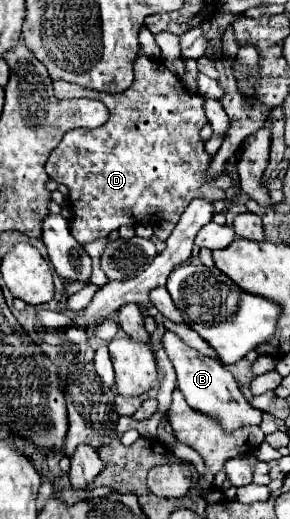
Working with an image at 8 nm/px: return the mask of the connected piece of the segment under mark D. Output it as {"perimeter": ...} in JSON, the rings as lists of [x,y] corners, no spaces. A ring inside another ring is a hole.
{"perimeter":[[[140,55],[138,59],[136,59],[136,63],[134,63],[134,75],[136,75],[136,79],[134,79],[134,83],[132,83],[132,87],[128,89],[128,91],[124,91],[124,93],[120,93],[120,95],[110,95],[110,93],[100,93],[100,91],[90,91],[90,89],[84,89],[84,87],[78,87],[78,85],[72,85],[72,83],[66,83],[66,81],[54,81],[54,95],[56,95],[56,99],[78,99],[78,97],[86,97],[86,99],[98,99],[98,101],[102,101],[108,109],[110,109],[110,119],[106,121],[106,125],[102,125],[102,127],[98,127],[98,129],[74,129],[74,131],[68,131],[64,137],[62,137],[62,141],[58,143],[58,147],[50,153],[50,157],[48,157],[48,163],[46,163],[46,173],[50,175],[50,179],[54,179],[56,183],[62,183],[62,185],[66,185],[68,189],[70,189],[70,209],[74,209],[72,211],[72,235],[74,235],[74,239],[78,241],[78,243],[88,243],[88,241],[94,241],[94,239],[100,239],[100,237],[108,237],[108,233],[110,231],[114,231],[114,229],[118,229],[118,227],[122,227],[122,225],[144,225],[144,223],[156,223],[156,219],[166,219],[166,221],[172,221],[172,223],[178,223],[178,219],[180,219],[180,215],[184,213],[184,209],[188,207],[188,203],[192,201],[192,199],[208,199],[208,201],[222,201],[222,199],[226,199],[226,193],[224,191],[220,191],[214,183],[212,183],[212,179],[216,179],[216,177],[206,177],[204,173],[206,173],[206,169],[208,169],[208,165],[212,163],[212,155],[208,155],[206,151],[204,151],[204,141],[200,139],[200,129],[208,123],[208,119],[206,119],[206,115],[204,115],[204,107],[202,107],[202,99],[198,99],[198,95],[192,95],[192,93],[188,93],[186,89],[184,89],[184,85],[180,83],[180,79],[176,79],[176,75],[172,75],[164,65],[162,65],[162,61],[158,61],[158,59],[148,59],[148,57],[144,57],[144,55]]]}

